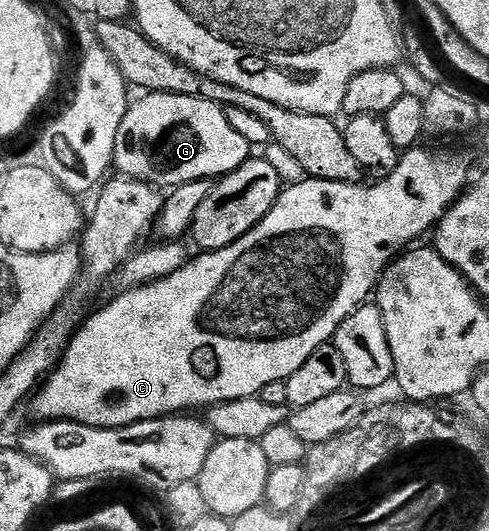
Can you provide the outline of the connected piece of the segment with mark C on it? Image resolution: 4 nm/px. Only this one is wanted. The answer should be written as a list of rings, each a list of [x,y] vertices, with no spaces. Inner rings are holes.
[[[423,147],[408,149],[400,156],[399,165],[390,175],[376,180],[371,186],[350,181],[316,181],[302,179],[296,185],[282,190],[273,207],[257,222],[257,224],[241,239],[229,243],[229,247],[200,252],[200,257],[192,256],[173,275],[163,277],[160,281],[148,281],[145,285],[128,288],[128,293],[115,297],[104,309],[88,316],[75,330],[67,348],[59,358],[58,366],[51,370],[49,376],[38,386],[37,392],[30,398],[29,406],[39,416],[40,422],[76,421],[98,429],[120,429],[138,421],[152,421],[154,417],[170,417],[184,411],[202,410],[204,407],[220,405],[226,401],[236,401],[246,397],[258,397],[259,392],[269,383],[286,381],[317,347],[328,344],[334,338],[337,327],[353,311],[358,309],[374,294],[376,285],[387,266],[400,256],[422,233],[430,234],[445,211],[459,194],[467,188],[467,165],[459,157],[451,153],[426,153]]]

